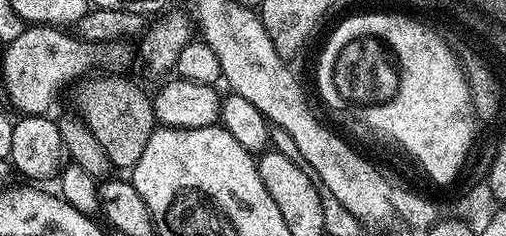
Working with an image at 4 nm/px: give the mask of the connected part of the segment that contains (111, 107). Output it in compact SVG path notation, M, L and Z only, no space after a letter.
M107 76L111 78L101 78L85 94L85 111L83 117L86 126L91 128L95 140L103 144L103 152L107 152L110 167L119 169L121 172L132 171L135 164L139 164L139 156L147 148L147 140L151 140L155 129L155 119L153 117L153 103L150 95L144 94L133 82L128 82L125 76Z

